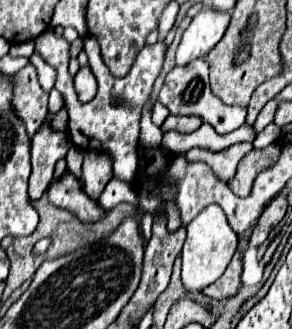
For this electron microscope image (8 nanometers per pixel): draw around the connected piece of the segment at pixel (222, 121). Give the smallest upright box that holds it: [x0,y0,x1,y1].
[158,65,246,133]

